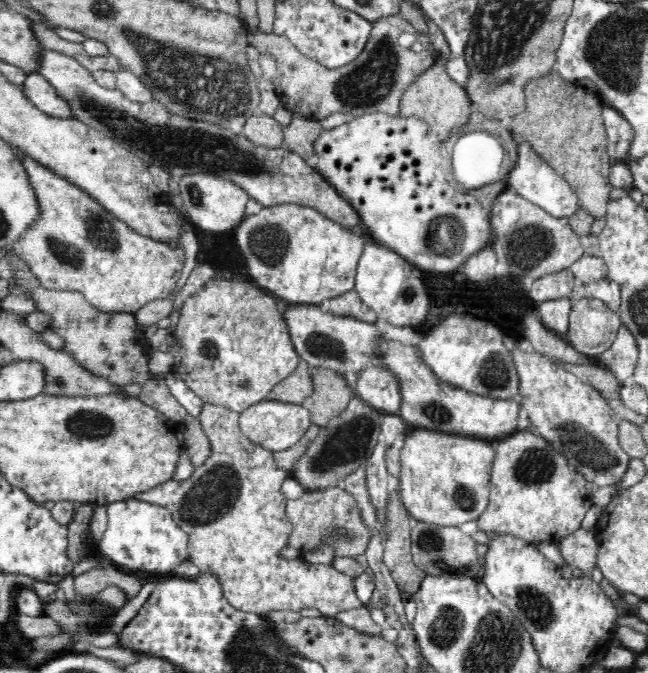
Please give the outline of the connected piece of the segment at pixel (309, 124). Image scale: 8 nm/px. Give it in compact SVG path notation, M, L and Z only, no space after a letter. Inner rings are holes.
M294 113L291 127L283 129L284 146L301 154L302 158L315 166L318 155L314 151L314 140L322 130L322 125L318 121L310 119L306 114Z

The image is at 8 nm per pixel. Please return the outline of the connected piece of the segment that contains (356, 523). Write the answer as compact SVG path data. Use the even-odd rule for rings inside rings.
M340 484L322 490L305 491L296 500L287 499L285 513L293 526L289 542L292 542L292 548L296 549L299 555L319 547L322 543L328 543L336 550L337 556L349 556L355 559L356 556L362 556L366 552L368 540L370 540L370 529L364 525L356 499L342 489ZM332 529L342 529L342 536L336 536L336 538L329 536Z

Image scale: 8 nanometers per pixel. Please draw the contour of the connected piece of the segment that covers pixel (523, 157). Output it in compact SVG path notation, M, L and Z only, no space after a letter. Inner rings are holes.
M527 142L518 144L518 162L507 174L508 189L522 196L524 199L536 204L545 212L555 218L569 219L580 207L578 198L571 190L571 187L561 178L552 167L542 160L542 157L532 149Z

